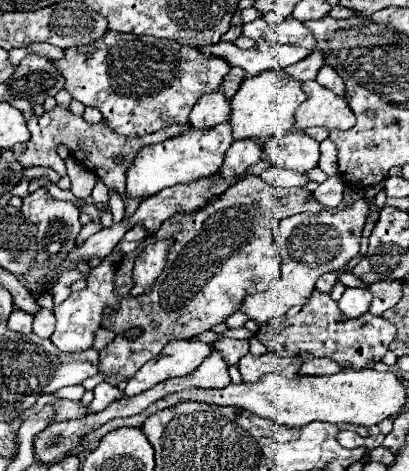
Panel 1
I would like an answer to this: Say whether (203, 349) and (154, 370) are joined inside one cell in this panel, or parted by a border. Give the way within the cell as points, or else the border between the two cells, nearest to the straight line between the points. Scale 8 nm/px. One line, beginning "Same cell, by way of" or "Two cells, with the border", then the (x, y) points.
Same cell, by way of (179, 356)

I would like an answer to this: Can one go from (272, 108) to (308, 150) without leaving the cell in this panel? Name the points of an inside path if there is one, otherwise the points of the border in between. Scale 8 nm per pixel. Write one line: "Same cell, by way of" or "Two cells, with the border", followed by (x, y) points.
Two cells, with the border (260, 142), (267, 140), (271, 137), (285, 136), (286, 134), (289, 134), (291, 133), (291, 131), (294, 130)

